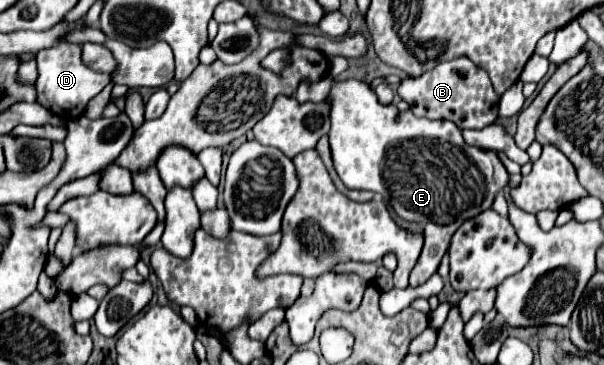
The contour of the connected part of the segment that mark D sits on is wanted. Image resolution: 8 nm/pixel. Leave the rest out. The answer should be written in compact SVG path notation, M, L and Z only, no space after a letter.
M59 42L53 48L39 50L35 60L37 60L37 72L39 72L37 82L35 82L37 102L41 106L45 106L47 110L63 112L63 116L75 116L75 112L77 112L77 116L81 116L87 108L87 102L109 84L109 74L95 72L81 62L79 44Z

